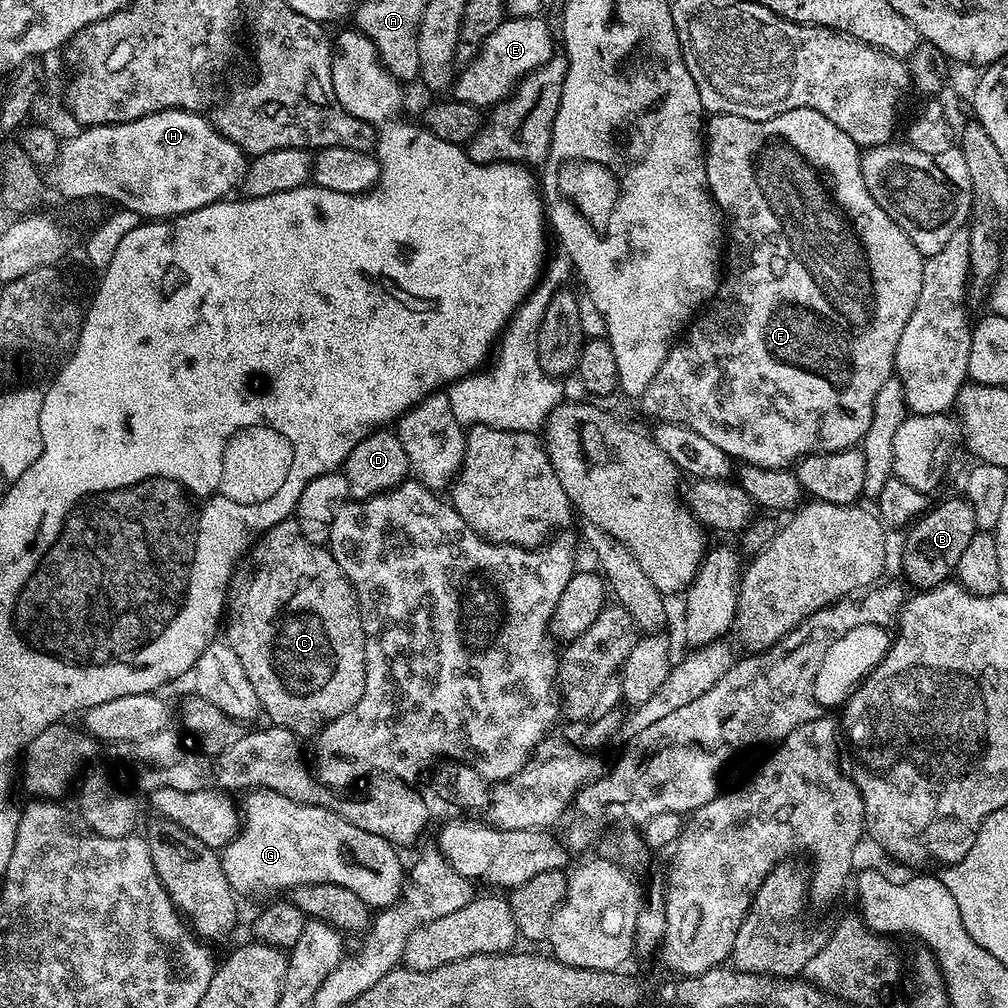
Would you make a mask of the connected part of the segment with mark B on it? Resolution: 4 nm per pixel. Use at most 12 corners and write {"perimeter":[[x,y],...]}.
{"perimeter":[[966,498],[907,529],[900,564],[913,589],[945,583],[978,530]]}

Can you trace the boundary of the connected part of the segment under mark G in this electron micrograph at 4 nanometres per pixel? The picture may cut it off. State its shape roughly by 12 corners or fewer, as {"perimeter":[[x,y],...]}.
{"perimeter":[[253,788],[220,865],[237,897],[301,884],[401,899],[397,845]]}

